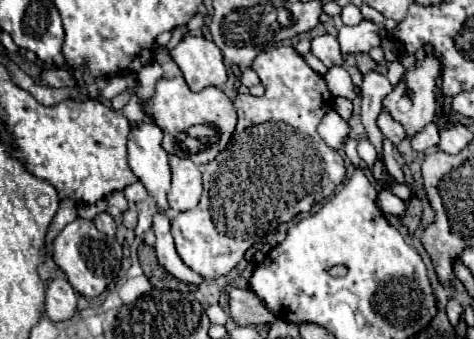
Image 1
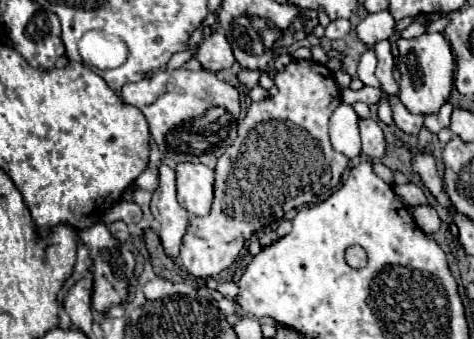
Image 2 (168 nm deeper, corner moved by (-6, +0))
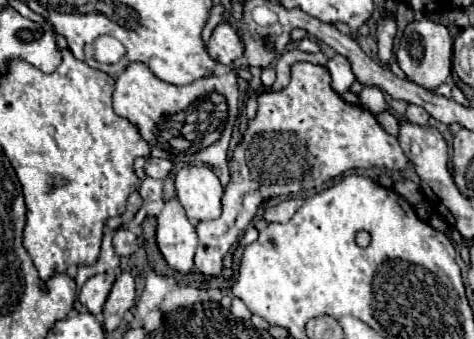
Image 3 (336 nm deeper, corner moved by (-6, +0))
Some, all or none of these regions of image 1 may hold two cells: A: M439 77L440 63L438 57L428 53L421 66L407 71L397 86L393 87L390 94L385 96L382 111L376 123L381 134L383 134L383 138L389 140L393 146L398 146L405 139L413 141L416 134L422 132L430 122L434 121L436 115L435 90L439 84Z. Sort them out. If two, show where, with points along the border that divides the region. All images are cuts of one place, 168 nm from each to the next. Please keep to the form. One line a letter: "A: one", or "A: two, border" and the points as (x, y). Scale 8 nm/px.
A: two, border (382, 111), (386, 111), (403, 128), (406, 138)

